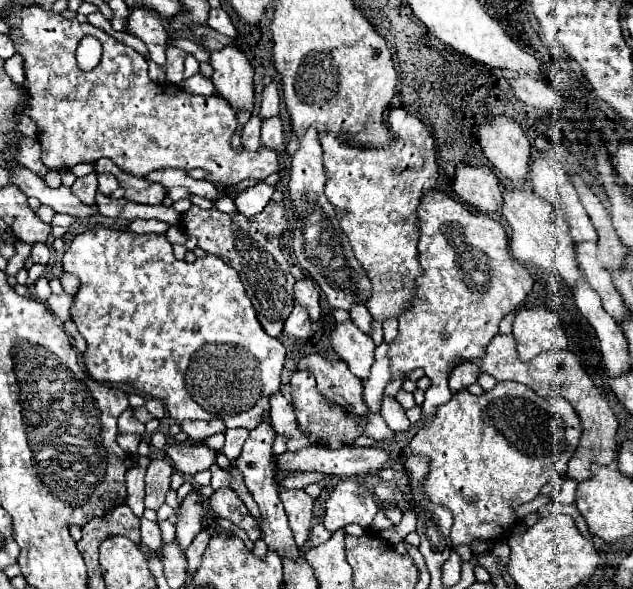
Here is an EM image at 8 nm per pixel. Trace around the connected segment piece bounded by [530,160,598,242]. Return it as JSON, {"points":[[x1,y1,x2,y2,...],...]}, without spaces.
{"points":[[536,160,530,166,532,190,548,200,556,212,564,216,570,226,570,238,574,242,598,242,598,234,590,216,586,214,574,184,562,166,554,160]]}

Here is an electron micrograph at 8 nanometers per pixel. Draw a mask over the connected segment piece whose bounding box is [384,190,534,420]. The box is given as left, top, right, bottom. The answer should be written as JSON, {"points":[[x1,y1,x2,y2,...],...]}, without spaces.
{"points":[[438,190,422,194,418,206,420,218,420,266,424,274,418,278,418,298,410,310,398,318,400,330,390,344,390,368,394,382,384,390,386,396,396,396,404,374,414,368,424,368,432,380,424,392,424,418,436,412,438,404,450,400,448,374,454,362,472,362,486,354,486,346,498,334,500,320,520,308,522,300,532,290,530,272,510,254,506,230,500,222,482,212,472,212,466,204]]}

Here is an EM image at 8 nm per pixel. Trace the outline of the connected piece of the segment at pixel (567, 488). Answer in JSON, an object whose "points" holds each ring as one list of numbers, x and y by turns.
{"points":[[570,478,564,480,565,484,562,484,562,496,560,496,560,502,563,504,574,504,575,503,575,494,578,483]]}

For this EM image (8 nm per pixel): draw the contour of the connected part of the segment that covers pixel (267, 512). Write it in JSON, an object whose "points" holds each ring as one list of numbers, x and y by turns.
{"points":[[262,414,262,422,250,430,250,436,244,444,242,454,238,456,238,460,230,462,228,470,240,470,244,474,244,482,246,488,250,490,252,498,256,500,260,514,262,514,262,540,268,544,268,548,276,550,280,556,300,556,300,550,290,534,290,526,286,522,286,512,282,510,282,502,278,498,278,482,276,482,276,462,274,462,274,452,272,452,272,444,274,444,274,428,272,428,272,420,268,414]]}

